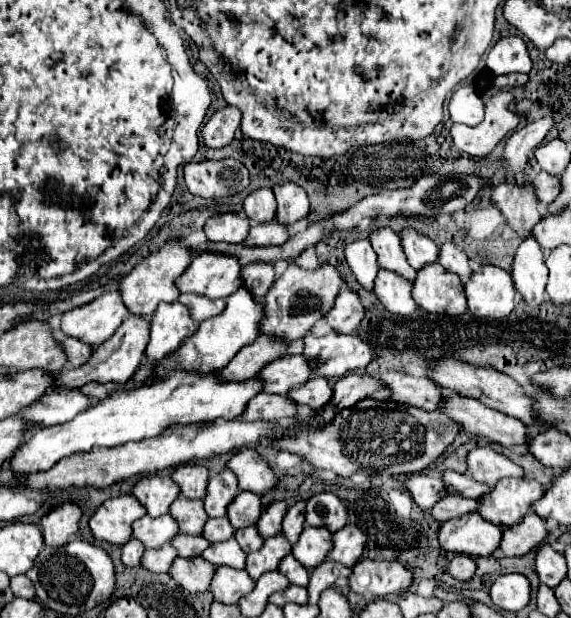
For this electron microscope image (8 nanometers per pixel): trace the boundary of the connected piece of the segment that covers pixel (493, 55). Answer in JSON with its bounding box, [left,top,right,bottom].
[486,36,532,76]

